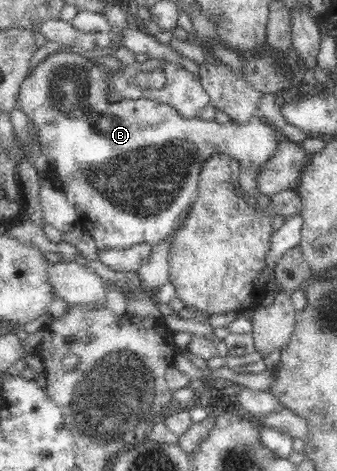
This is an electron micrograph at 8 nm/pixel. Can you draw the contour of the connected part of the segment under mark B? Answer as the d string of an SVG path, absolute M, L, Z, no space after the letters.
M57 51L49 57L45 57L39 65L35 67L30 74L22 81L20 85L20 94L18 95L18 104L21 107L21 112L27 115L31 123L37 125L36 131L40 134L40 150L50 163L46 175L53 175L52 186L55 189L61 190L67 196L68 202L76 209L80 223L84 226L86 233L90 233L96 241L96 246L103 250L124 250L136 246L137 244L149 244L151 247L159 245L165 238L169 237L169 232L178 225L181 219L181 213L192 203L195 198L198 175L204 163L212 157L213 154L227 154L231 158L235 158L239 162L240 176L239 183L242 189L249 195L253 195L256 199L265 199L265 203L261 203L261 207L265 207L265 211L269 211L269 197L263 197L259 193L258 179L260 175L260 167L272 158L279 147L279 141L283 142L283 138L279 139L277 133L273 133L273 127L269 127L267 123L261 123L259 119L253 117L249 122L239 125L239 123L227 123L227 125L219 125L215 121L201 121L197 119L183 119L177 111L169 105L160 104L151 99L141 100L119 100L113 102L109 100L109 95L105 94L105 87L109 87L109 74L105 74L109 68L94 63L92 59L81 57L77 53L69 53L69 51Z

